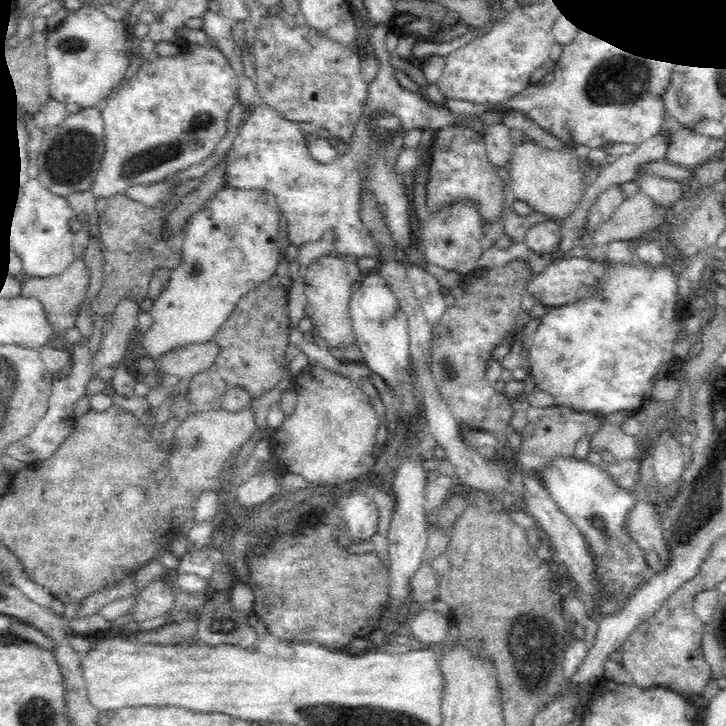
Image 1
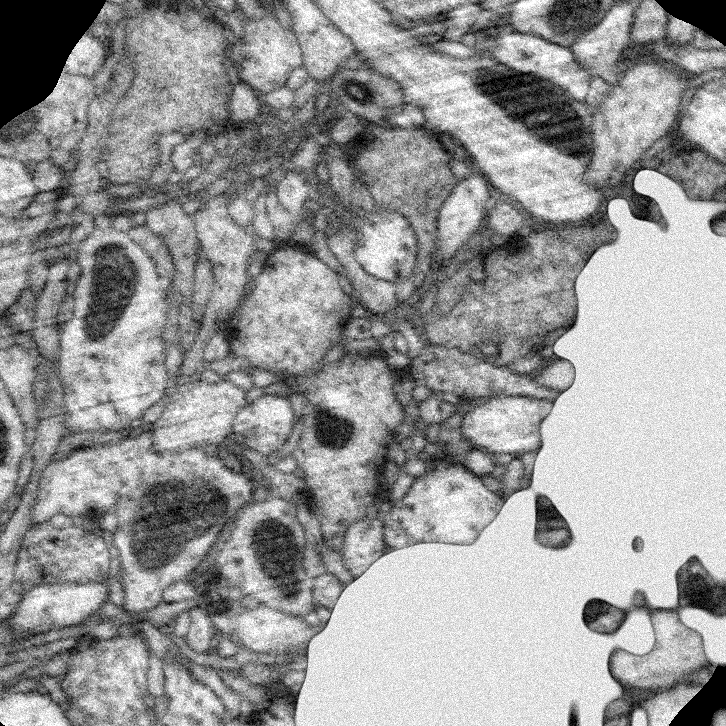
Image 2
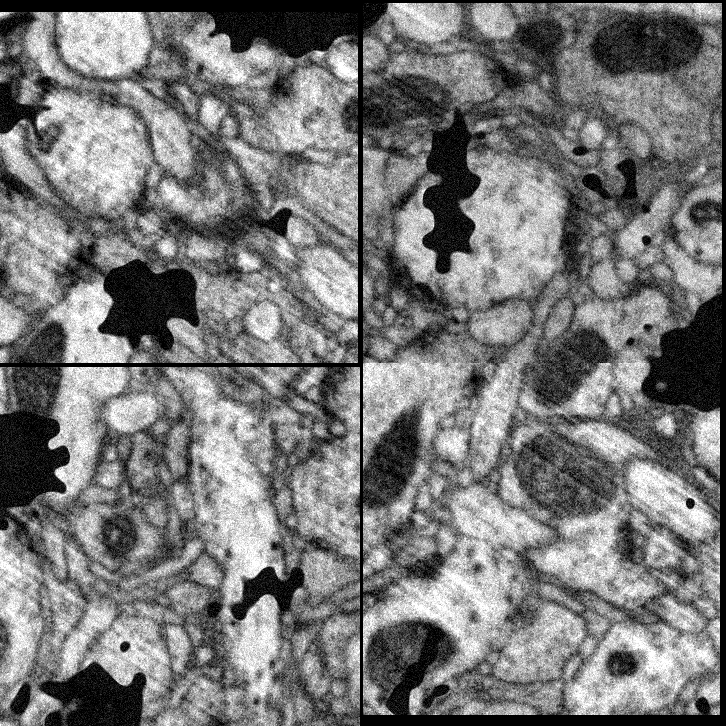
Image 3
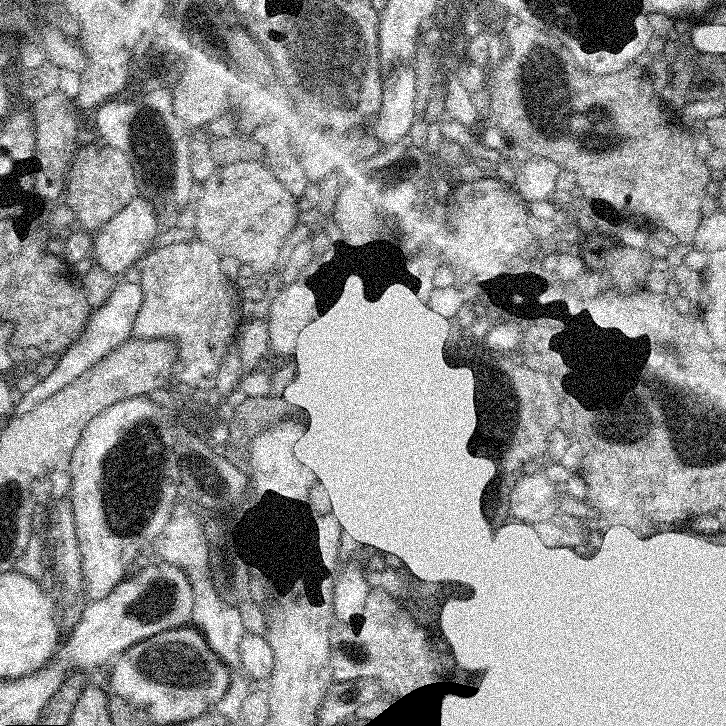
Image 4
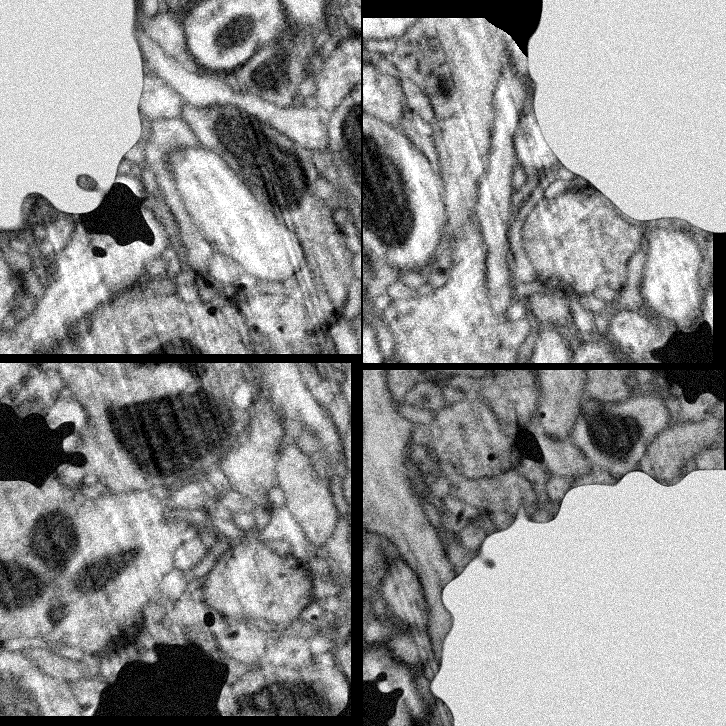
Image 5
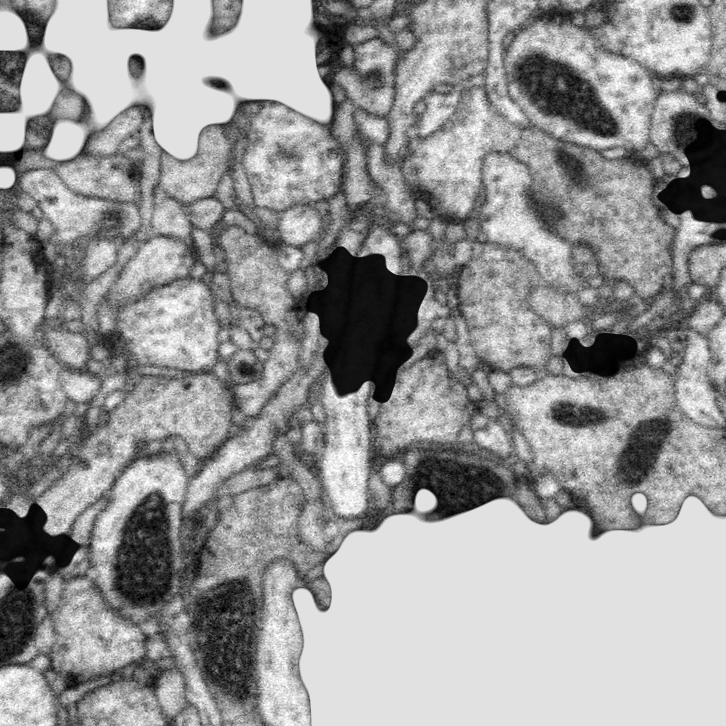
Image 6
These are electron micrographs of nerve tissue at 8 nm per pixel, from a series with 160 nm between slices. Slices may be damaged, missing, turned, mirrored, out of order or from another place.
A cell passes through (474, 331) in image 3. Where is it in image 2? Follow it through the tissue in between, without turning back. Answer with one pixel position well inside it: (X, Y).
(363, 553)

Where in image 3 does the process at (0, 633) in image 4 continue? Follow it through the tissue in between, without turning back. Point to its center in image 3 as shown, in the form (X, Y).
(101, 31)

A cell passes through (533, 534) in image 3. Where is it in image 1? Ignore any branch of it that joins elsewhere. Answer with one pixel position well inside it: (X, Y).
(327, 282)

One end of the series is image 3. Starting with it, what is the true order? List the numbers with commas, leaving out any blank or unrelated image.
3, 2, 1, 6, 5, 4

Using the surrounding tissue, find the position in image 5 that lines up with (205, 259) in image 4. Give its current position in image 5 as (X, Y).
(481, 376)

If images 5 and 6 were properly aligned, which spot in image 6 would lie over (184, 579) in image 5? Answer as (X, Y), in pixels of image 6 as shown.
(548, 361)

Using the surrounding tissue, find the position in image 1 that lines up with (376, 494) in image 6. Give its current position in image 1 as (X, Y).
(380, 522)

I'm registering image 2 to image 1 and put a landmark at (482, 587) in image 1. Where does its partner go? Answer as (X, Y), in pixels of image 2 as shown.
(516, 286)

